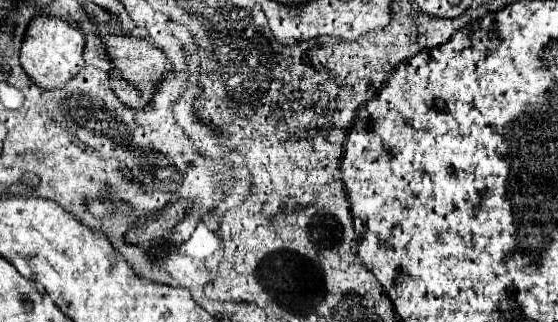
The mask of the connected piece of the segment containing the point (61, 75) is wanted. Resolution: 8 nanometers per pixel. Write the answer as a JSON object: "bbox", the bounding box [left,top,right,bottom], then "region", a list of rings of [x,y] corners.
{"bbox":[21,17,85,89],"region":[[[35,17],[25,31],[25,41],[21,45],[21,65],[39,87],[61,89],[83,67],[83,49],[85,39],[79,27],[61,17]]]}

